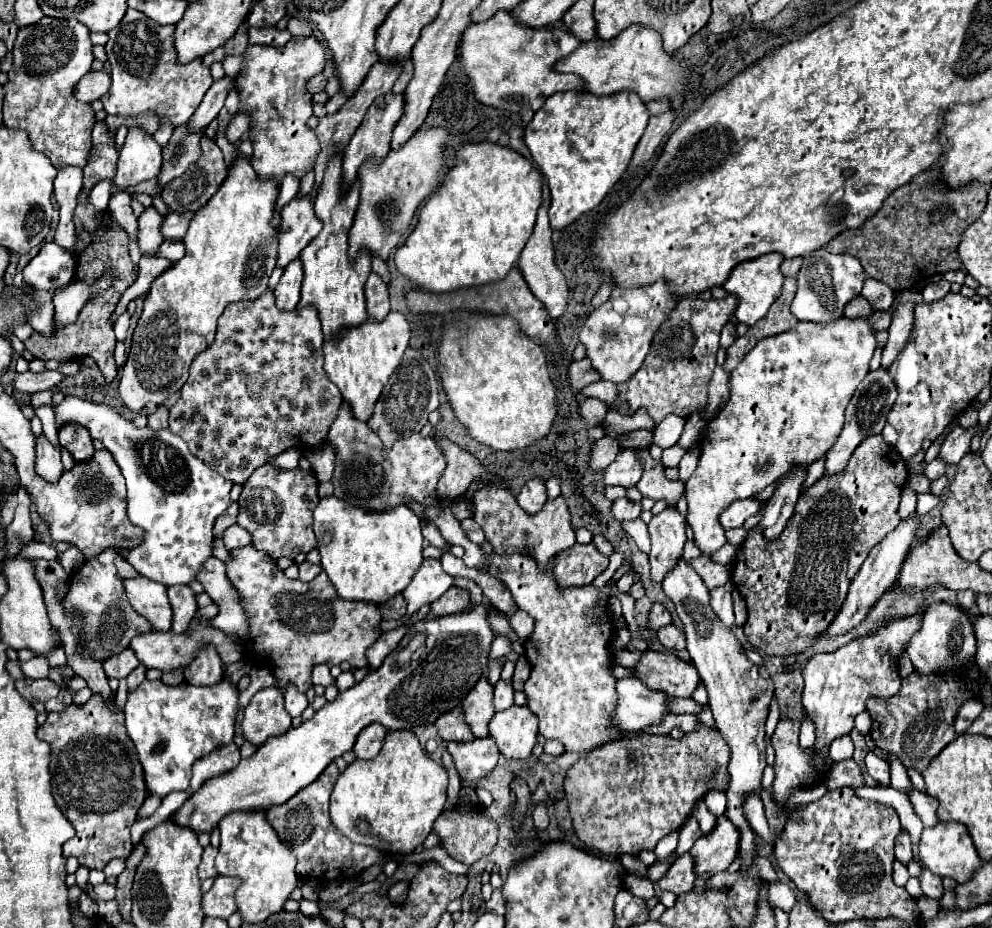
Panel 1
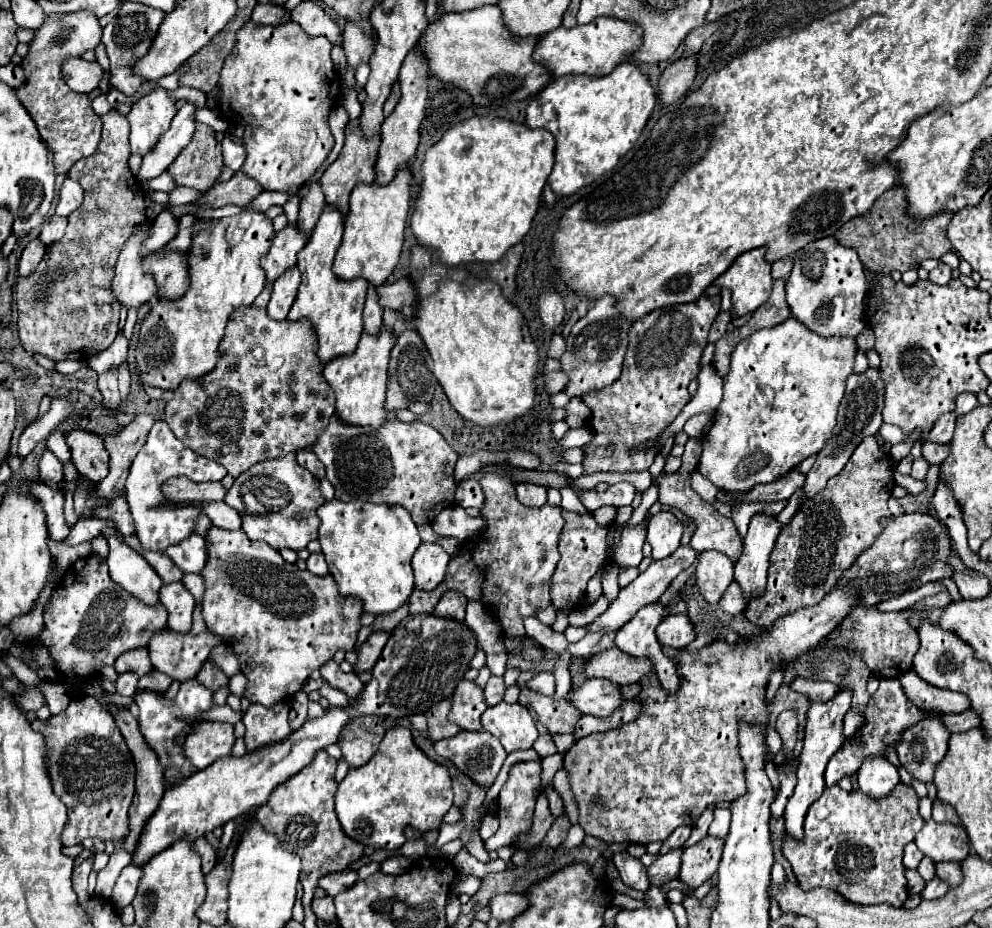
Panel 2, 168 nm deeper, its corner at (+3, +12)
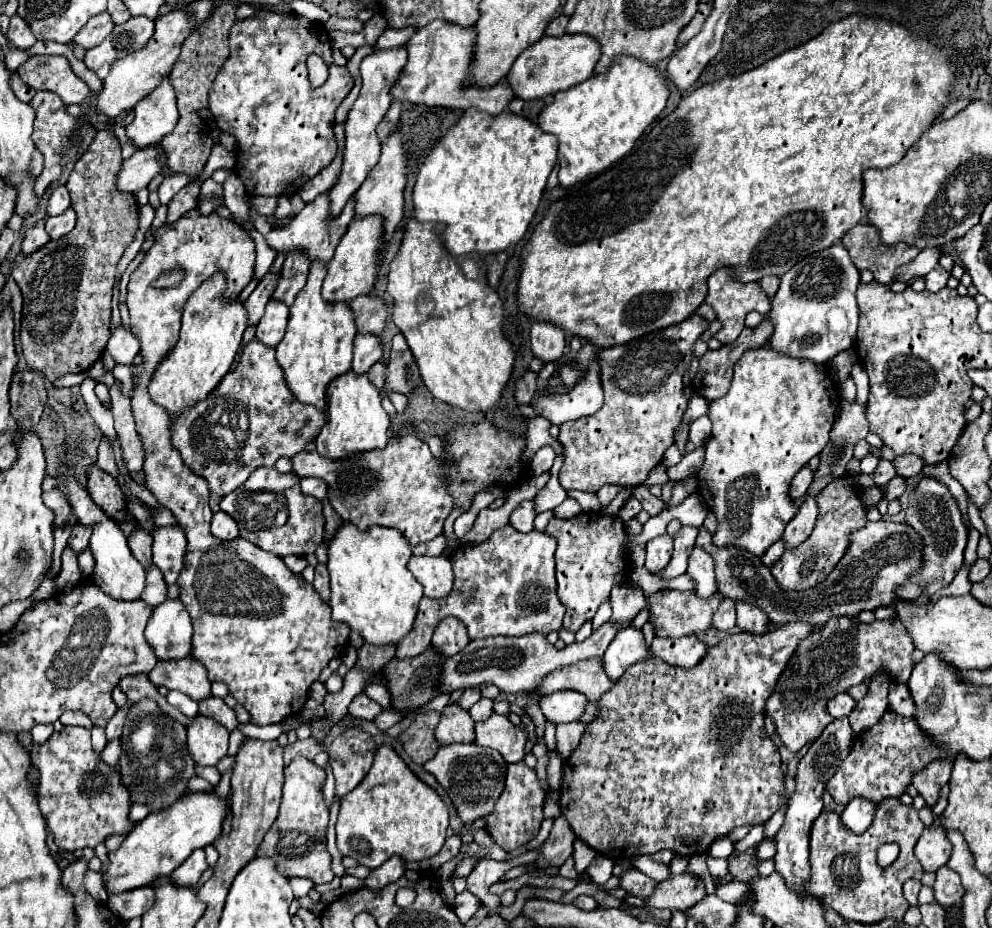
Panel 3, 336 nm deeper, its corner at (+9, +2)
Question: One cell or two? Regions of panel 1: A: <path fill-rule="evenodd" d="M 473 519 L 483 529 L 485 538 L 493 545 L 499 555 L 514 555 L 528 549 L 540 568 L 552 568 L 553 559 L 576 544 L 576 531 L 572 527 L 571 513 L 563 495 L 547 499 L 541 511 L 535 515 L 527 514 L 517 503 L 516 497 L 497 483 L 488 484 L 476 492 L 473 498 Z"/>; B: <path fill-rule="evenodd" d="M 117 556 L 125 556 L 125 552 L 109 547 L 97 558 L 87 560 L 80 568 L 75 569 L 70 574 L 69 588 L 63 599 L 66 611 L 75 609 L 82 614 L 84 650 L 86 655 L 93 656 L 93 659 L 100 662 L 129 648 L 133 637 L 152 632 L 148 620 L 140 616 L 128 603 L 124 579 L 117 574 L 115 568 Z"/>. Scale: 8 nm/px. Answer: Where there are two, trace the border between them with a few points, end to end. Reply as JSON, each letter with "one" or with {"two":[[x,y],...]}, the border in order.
{"A":"one","B":"one"}

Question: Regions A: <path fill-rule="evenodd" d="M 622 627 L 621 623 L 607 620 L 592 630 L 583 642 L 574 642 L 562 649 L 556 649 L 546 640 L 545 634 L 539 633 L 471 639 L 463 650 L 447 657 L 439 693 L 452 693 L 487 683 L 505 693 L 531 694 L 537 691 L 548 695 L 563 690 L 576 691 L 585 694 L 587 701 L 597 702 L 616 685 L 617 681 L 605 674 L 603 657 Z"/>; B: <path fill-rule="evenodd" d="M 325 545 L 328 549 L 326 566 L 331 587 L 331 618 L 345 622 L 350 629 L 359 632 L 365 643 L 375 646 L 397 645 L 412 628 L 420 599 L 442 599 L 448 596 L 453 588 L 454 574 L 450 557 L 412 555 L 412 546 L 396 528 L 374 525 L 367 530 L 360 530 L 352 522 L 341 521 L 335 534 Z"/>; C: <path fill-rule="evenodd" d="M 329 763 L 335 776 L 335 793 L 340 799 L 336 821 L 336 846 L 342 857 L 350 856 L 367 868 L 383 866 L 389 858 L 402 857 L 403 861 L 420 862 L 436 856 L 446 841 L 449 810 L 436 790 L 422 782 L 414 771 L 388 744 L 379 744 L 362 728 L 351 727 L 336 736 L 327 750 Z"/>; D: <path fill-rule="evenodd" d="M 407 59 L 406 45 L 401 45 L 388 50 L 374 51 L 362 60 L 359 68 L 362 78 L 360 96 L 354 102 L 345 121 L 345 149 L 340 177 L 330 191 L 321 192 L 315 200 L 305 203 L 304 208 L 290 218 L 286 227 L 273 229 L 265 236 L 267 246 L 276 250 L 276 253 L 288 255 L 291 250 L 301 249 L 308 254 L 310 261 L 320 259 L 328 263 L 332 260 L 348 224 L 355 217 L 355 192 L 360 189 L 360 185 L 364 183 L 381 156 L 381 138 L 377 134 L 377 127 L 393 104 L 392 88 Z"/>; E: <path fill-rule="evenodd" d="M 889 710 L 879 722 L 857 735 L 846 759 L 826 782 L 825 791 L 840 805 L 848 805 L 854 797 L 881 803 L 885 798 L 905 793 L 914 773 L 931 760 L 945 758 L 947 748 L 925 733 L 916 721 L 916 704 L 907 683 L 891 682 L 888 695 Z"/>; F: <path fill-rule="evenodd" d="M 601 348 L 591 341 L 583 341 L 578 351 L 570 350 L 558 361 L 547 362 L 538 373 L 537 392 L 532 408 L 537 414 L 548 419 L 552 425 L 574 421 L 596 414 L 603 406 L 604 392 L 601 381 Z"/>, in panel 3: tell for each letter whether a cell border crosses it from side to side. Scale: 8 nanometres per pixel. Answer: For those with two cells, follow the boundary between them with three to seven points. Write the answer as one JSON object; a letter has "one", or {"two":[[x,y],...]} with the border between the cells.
{"A":{"two":[[602,657],[590,657],[556,669],[539,684],[537,690]]},"B":{"two":[[412,555],[406,563],[406,569],[422,587],[423,596]]},"C":{"two":[[378,743],[369,770],[340,799]]},"D":{"two":[[329,191],[327,194],[330,202],[329,213],[333,216],[354,195]]},"E":{"two":[[889,709],[903,716],[914,717]]},"F":"one"}

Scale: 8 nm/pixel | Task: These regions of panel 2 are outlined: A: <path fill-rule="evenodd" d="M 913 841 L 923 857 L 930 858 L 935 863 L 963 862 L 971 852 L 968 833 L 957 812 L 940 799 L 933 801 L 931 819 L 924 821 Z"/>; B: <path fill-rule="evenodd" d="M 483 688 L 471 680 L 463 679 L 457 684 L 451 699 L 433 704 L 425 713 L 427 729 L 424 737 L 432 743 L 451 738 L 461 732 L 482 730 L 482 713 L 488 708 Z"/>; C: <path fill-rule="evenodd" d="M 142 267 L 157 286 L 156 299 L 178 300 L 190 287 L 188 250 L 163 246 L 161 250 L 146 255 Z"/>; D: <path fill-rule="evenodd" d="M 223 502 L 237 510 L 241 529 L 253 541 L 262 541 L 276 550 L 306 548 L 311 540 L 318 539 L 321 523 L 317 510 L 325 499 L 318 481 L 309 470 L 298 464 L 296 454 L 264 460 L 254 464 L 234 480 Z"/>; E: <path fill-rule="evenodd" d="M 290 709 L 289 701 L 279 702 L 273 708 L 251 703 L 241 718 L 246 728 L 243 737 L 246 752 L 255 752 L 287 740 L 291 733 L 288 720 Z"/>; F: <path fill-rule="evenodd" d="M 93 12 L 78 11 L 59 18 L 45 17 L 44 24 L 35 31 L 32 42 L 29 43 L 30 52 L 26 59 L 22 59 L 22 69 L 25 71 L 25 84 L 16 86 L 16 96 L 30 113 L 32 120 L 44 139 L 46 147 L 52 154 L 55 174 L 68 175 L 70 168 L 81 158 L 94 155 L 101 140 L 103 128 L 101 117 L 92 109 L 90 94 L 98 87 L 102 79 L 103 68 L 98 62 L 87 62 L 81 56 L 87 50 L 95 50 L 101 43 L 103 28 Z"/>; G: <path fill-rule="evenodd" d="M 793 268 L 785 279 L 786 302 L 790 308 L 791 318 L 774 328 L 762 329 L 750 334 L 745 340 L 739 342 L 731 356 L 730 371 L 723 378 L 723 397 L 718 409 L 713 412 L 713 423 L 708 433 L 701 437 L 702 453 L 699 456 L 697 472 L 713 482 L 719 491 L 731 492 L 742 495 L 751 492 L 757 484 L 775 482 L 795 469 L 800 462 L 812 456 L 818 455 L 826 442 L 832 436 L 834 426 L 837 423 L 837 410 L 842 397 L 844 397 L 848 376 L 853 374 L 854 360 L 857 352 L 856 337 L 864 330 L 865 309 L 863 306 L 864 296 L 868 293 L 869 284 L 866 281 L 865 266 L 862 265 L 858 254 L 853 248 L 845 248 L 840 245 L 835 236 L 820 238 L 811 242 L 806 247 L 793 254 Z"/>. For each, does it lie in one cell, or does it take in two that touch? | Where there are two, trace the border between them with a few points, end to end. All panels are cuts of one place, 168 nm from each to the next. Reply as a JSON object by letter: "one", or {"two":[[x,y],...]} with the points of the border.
{"A":{"two":[[931,819],[933,818],[939,822],[953,823],[962,827]]},"B":{"two":[[451,699],[448,719],[460,731]]},"C":"one","D":"one","E":"one","F":{"two":[[80,57],[69,56],[61,64],[61,75],[65,83],[73,91],[87,95]]},"G":{"two":[[791,317],[793,316],[818,335],[825,337],[849,336],[855,338]]}}

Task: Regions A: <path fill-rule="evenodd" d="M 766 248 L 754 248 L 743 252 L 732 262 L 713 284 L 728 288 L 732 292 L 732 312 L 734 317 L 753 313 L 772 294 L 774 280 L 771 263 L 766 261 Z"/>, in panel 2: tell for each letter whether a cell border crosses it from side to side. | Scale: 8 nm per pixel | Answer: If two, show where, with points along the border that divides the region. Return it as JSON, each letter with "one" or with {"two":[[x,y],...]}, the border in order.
{"A":"one"}

